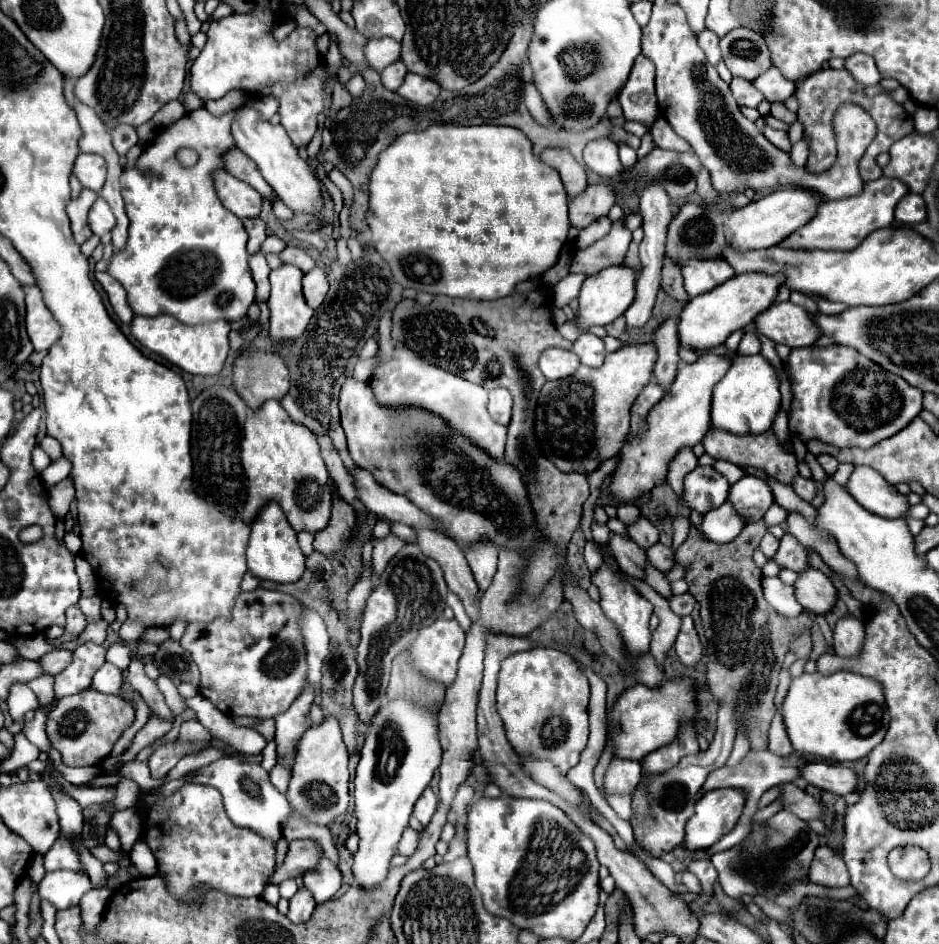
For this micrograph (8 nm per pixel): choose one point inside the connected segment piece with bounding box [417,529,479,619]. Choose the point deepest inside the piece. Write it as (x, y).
(443, 549)

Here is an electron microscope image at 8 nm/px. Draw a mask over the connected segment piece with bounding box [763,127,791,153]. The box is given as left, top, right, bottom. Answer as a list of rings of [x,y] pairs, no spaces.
[[[765,127],[765,129],[763,129],[763,135],[765,135],[775,147],[779,147],[781,151],[785,151],[785,153],[791,151],[791,143],[789,143],[789,137],[787,137],[785,131],[777,131],[777,129]]]

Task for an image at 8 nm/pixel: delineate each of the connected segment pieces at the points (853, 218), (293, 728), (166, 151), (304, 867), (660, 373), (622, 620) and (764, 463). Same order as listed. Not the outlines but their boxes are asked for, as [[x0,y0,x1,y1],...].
[[779,177,909,251],[275,685,313,769],[107,107,255,325],[267,839,323,885],[653,317,679,389],[591,549,653,653],[701,429,797,485]]

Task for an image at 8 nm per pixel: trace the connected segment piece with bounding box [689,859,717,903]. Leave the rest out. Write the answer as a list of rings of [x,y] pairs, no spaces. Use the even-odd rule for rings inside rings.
[[[697,859],[697,861],[691,861],[689,865],[689,871],[693,871],[697,875],[697,879],[701,881],[703,885],[703,893],[699,895],[699,899],[695,903],[705,903],[711,899],[713,895],[713,883],[717,881],[717,871],[715,867],[711,865],[709,859]]]

